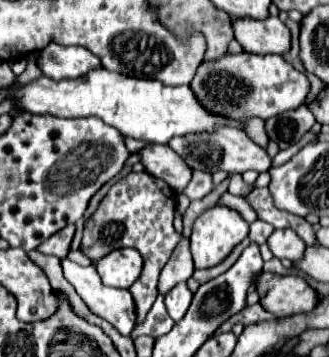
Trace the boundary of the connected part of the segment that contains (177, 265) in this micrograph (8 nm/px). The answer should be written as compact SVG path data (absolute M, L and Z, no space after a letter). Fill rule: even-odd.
M181 240L171 254L171 260L163 266L159 278L159 294L165 296L175 284L187 282L193 276L193 258L189 252L189 242Z

